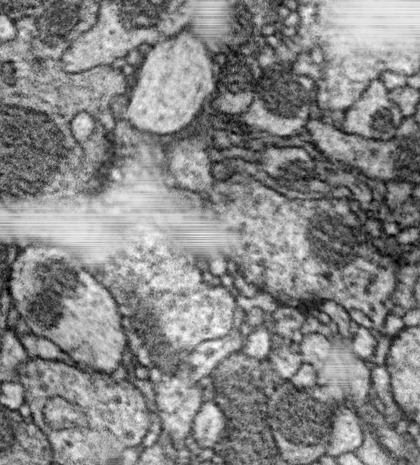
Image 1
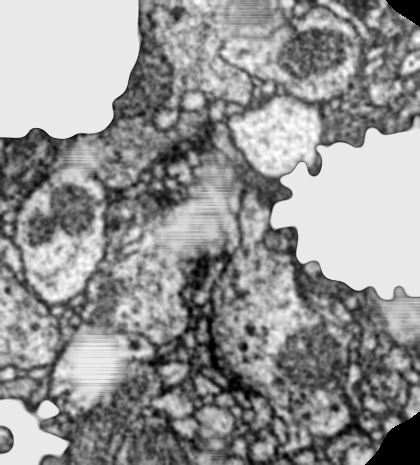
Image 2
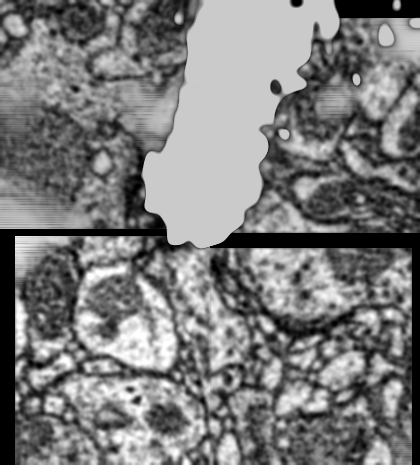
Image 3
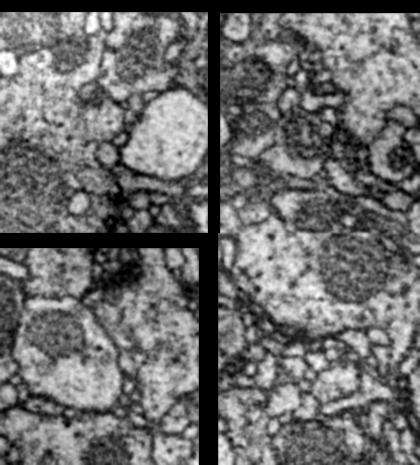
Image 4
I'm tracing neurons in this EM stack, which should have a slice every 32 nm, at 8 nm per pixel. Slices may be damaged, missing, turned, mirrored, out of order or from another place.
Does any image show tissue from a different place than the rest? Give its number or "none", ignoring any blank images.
none

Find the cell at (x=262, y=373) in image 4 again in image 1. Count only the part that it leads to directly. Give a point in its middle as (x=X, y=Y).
(x=260, y=345)

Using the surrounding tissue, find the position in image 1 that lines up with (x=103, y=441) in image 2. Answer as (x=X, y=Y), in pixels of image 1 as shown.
(x=258, y=443)

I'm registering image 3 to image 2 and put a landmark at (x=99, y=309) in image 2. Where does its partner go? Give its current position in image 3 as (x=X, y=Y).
(x=203, y=355)

